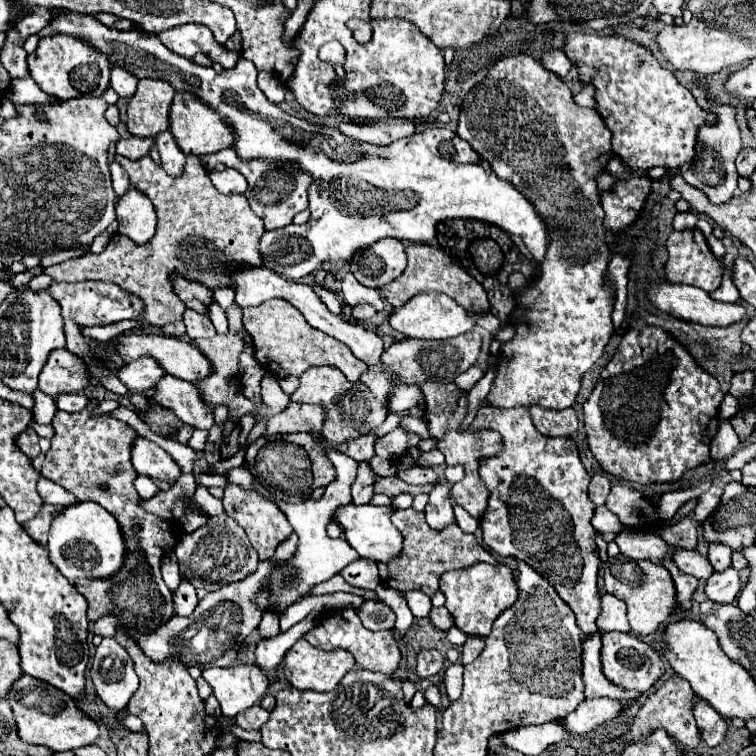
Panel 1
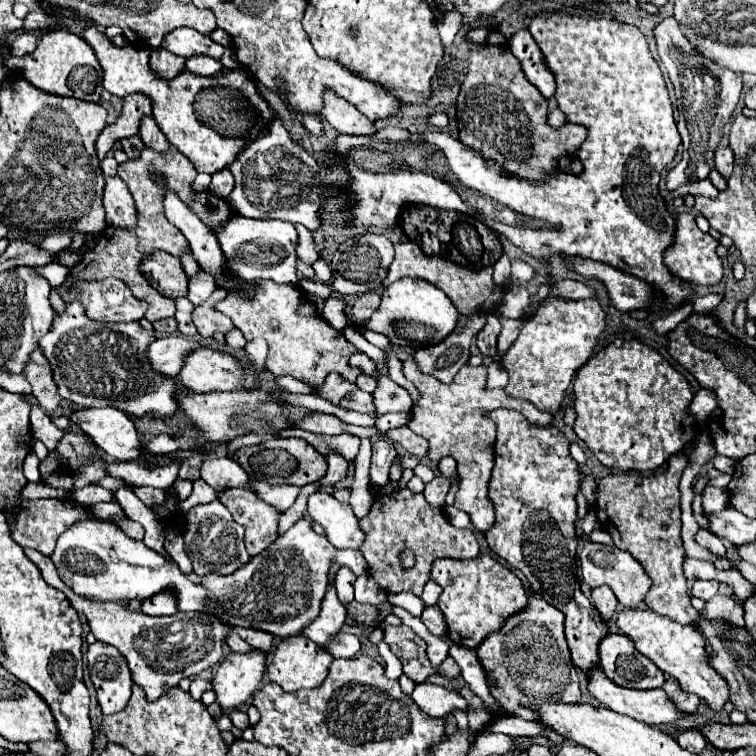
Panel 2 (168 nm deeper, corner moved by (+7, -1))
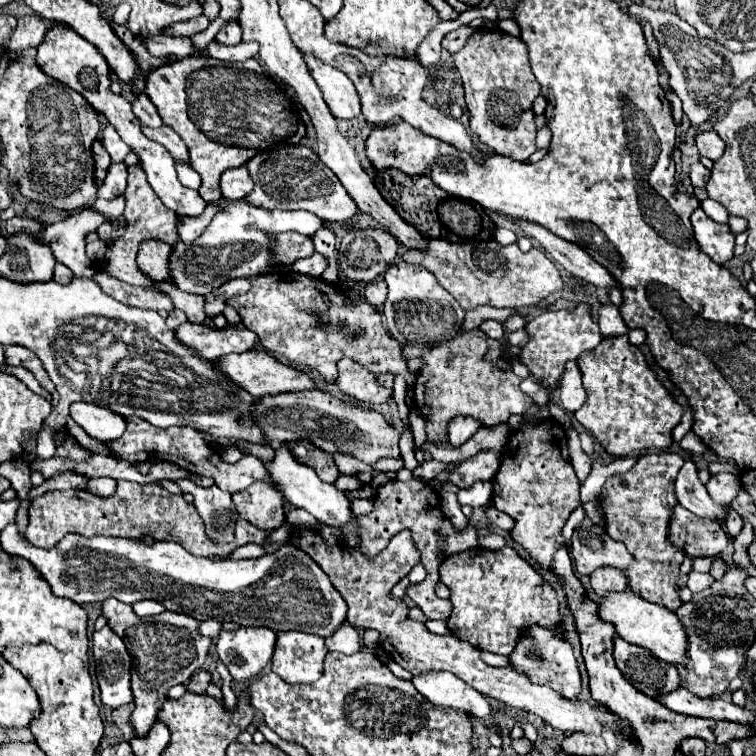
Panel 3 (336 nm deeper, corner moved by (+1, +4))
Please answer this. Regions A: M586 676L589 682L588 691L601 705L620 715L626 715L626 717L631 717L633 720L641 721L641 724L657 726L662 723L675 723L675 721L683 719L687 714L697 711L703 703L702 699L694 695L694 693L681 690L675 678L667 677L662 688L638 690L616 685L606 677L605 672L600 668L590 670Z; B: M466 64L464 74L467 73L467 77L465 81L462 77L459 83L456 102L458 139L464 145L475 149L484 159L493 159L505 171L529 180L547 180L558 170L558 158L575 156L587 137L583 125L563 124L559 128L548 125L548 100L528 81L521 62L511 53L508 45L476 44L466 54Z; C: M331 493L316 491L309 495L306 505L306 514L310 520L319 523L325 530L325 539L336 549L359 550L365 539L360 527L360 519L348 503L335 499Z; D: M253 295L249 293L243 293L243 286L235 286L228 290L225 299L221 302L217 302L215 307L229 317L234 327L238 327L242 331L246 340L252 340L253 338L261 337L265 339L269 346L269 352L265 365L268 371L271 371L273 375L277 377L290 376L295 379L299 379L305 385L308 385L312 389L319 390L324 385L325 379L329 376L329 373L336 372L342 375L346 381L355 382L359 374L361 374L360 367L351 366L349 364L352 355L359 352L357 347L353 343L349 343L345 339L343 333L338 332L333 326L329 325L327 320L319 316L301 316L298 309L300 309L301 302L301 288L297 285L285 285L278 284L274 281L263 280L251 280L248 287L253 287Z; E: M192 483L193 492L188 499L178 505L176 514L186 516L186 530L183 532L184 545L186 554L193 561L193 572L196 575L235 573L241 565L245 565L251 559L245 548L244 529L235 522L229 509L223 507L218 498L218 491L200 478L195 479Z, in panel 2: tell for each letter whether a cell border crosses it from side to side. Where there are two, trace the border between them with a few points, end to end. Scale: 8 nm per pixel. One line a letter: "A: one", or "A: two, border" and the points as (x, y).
A: two, border (663, 688), (673, 702), (686, 714)
B: one
C: one
D: one
E: two, border (217, 498), (195, 504), (186, 513), (186, 516)

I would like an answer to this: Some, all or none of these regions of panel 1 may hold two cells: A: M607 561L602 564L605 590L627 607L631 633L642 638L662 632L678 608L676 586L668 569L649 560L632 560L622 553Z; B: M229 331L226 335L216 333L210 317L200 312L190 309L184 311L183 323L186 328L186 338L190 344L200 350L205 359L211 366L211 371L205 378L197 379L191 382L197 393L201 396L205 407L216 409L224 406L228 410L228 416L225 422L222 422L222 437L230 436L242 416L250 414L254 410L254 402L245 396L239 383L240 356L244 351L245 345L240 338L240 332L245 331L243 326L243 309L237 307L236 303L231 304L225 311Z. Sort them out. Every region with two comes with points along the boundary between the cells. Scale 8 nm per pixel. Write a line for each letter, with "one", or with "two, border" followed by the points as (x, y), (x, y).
A: one
B: two, border (217, 333), (208, 338), (188, 339)

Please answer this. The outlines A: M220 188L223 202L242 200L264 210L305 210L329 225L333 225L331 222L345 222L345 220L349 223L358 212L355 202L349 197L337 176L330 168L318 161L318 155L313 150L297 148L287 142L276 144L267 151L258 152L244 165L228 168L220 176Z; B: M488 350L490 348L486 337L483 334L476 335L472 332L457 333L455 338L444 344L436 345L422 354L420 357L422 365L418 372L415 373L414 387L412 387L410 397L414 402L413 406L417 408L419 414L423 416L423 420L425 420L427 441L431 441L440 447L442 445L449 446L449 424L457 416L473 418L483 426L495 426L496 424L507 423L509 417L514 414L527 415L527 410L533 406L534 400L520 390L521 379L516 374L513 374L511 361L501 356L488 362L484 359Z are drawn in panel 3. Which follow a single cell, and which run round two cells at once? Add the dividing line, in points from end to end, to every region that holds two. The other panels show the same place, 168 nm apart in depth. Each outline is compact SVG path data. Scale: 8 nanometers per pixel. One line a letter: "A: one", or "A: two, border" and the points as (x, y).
A: two, border (244, 164), (252, 180), (253, 187), (243, 200)
B: one

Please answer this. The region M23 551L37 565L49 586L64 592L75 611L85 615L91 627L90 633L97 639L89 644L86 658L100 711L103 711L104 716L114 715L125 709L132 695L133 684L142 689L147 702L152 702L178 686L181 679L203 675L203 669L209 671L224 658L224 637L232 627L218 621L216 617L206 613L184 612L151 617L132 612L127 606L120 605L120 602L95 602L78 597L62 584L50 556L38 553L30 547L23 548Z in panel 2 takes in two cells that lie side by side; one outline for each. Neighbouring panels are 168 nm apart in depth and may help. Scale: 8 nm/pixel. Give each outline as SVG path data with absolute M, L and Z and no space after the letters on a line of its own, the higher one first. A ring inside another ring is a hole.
M30 547L23 548L23 551L25 556L37 565L49 586L64 592L75 611L85 615L91 627L90 633L95 635L97 640L113 645L125 657L133 683L142 689L147 702L159 699L164 693L178 686L181 679L203 675L203 669L209 671L224 658L224 637L232 627L218 621L216 617L206 613L184 612L151 617L144 613L132 612L127 606L120 605L120 602L95 602L78 597L62 584L50 556L38 553Z
M104 641L89 644L86 651L91 681L104 716L125 709L132 695L132 675L127 660L117 648Z

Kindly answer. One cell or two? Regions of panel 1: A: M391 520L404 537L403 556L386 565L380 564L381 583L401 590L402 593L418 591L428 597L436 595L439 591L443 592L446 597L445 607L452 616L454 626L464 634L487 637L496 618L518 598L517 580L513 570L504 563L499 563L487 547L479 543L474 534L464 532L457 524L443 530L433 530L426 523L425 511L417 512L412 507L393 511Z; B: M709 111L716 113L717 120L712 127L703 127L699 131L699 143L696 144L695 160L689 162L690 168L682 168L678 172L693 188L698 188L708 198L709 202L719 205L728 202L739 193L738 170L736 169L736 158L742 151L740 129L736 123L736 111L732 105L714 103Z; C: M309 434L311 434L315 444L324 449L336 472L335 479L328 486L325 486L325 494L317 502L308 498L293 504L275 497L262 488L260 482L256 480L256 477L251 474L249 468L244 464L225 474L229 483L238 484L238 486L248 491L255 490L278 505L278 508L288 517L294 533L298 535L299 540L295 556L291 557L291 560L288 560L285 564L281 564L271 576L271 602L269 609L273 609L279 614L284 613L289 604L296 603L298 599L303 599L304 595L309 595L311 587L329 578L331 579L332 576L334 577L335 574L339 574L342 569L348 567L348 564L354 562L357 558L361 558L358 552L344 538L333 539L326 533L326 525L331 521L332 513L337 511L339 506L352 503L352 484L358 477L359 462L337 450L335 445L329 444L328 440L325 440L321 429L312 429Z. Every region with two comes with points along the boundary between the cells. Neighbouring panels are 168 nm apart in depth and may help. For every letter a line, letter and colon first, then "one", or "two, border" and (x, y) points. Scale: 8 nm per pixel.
A: two, border (498, 563), (493, 564), (479, 561), (462, 569), (447, 570), (439, 579), (439, 590)
B: one
C: one

